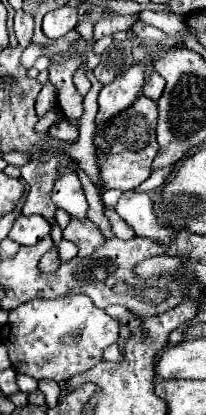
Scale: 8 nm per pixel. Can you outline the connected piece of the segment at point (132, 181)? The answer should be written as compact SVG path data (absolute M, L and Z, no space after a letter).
M145 96L137 98L135 104L131 104L125 112L121 112L121 116L115 116L115 120L105 124L105 136L109 136L109 144L113 144L113 148L109 148L109 156L101 156L101 152L95 152L103 188L131 190L149 178L151 162L157 156L159 146L155 138L155 126L157 126L157 104Z

